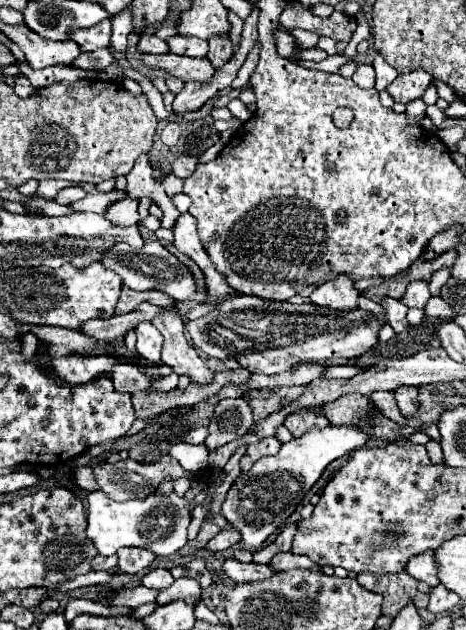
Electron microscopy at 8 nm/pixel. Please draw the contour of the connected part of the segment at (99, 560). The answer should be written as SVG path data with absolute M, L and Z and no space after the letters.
M96 555L92 559L92 569L112 569L112 567L116 567L116 563L118 563L118 557L116 555L112 555L112 557Z

